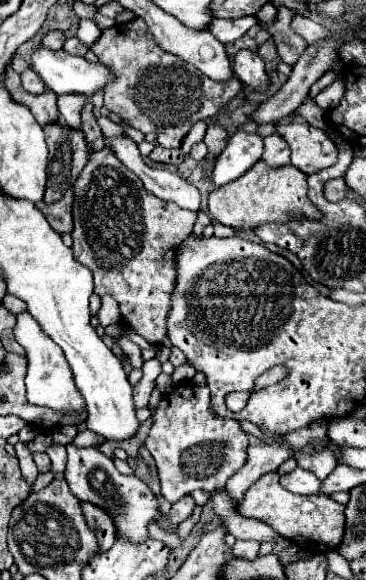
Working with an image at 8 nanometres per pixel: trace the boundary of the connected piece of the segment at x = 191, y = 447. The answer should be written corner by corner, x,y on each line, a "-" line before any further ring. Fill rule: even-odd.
181,382
171,394
161,398
145,448
159,460
161,494
173,504
197,488
207,492
221,490
247,458
247,434
237,420
219,418
211,410
207,386

